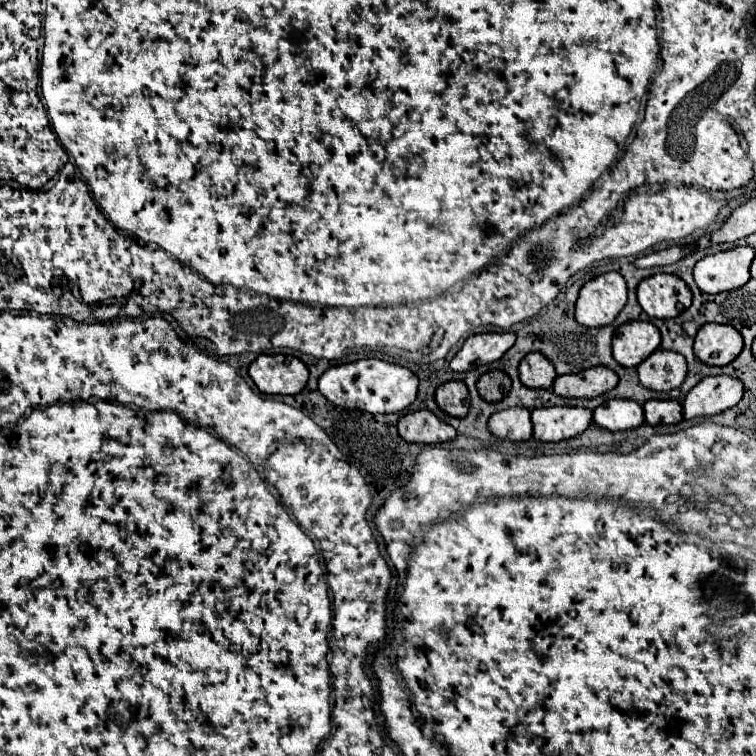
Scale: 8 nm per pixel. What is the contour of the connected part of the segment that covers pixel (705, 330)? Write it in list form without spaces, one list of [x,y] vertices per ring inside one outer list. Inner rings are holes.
[[[718,323],[702,325],[694,341],[696,357],[710,367],[728,365],[738,357],[740,351],[742,351],[742,337],[730,325],[718,325]]]

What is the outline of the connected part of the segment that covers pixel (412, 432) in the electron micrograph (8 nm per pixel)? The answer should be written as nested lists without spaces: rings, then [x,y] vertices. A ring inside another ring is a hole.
[[[414,411],[398,421],[398,433],[406,443],[434,445],[456,439],[456,431],[430,411]]]

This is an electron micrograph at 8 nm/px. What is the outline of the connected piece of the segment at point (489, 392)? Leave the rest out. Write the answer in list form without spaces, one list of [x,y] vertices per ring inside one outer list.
[[[488,371],[478,381],[478,393],[488,403],[502,401],[508,391],[510,391],[510,377],[502,371]]]

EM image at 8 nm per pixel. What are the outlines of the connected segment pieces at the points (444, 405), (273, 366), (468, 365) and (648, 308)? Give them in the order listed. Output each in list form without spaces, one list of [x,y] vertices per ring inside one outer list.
[[[448,381],[444,385],[440,385],[436,389],[436,403],[438,407],[456,417],[462,419],[468,415],[468,407],[470,407],[470,397],[468,397],[468,389],[462,381]]]
[[[258,355],[248,373],[266,395],[298,395],[308,383],[306,365],[292,355],[290,363],[284,355]]]
[[[482,333],[466,339],[462,349],[450,361],[452,371],[464,373],[478,365],[488,365],[498,361],[516,341],[514,333]]]
[[[654,275],[638,285],[638,303],[652,319],[676,317],[678,305],[682,309],[690,307],[692,293],[682,279],[676,275]]]

